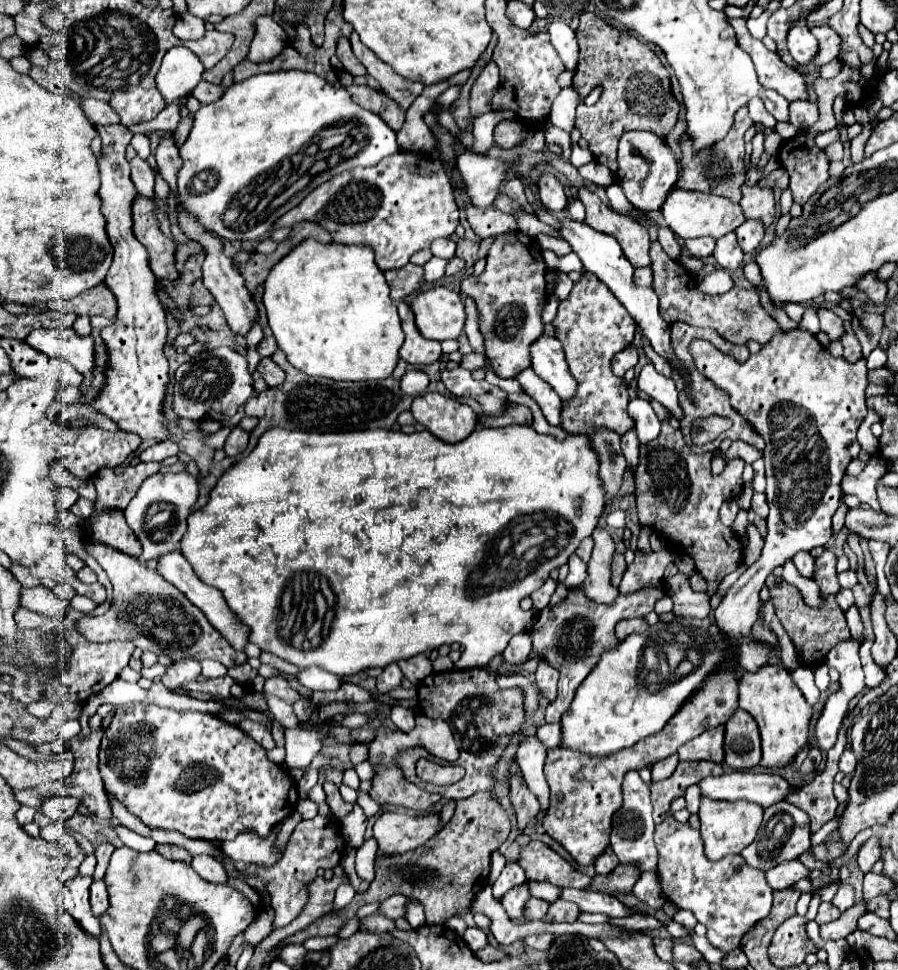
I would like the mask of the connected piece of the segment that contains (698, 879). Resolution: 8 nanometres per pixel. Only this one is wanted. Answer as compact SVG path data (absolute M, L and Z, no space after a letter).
M667 817L655 827L655 847L659 851L659 879L665 899L679 909L689 909L697 921L707 927L707 939L719 951L729 953L737 949L743 935L769 915L773 889L767 885L765 873L745 865L741 855L709 861L703 853L699 831L691 829L689 823Z

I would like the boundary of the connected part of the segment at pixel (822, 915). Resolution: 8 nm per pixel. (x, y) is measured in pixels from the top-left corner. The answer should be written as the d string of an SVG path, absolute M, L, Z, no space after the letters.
M821 902L819 905L819 913L815 917L817 925L825 925L825 923L831 923L831 921L837 920L841 915L841 912L832 904L832 902Z

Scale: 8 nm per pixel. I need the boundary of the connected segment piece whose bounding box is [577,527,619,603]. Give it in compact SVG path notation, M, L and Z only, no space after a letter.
M601 527L593 531L593 541L593 555L587 563L589 575L581 585L577 585L577 589L581 589L595 603L611 603L619 595L619 591L611 585L611 555L615 551L615 543L607 529Z

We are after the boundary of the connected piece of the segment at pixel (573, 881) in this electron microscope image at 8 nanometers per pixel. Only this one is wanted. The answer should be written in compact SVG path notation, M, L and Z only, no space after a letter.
M529 841L521 851L517 863L525 869L527 881L547 881L557 887L587 889L591 877L575 871L563 857L541 841Z

